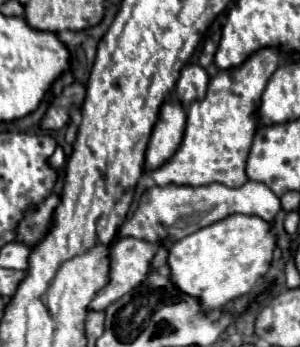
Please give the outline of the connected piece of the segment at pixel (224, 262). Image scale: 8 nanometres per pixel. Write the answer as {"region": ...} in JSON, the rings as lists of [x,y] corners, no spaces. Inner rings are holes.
{"region":[[[232,215],[232,217],[224,217],[220,221],[216,221],[216,225],[208,225],[204,229],[198,229],[192,235],[186,235],[184,239],[176,241],[170,249],[170,279],[172,283],[182,289],[184,293],[198,297],[202,303],[202,309],[212,311],[212,309],[220,309],[222,305],[230,303],[232,299],[250,293],[260,279],[264,279],[270,261],[272,261],[272,253],[276,249],[276,241],[278,237],[272,233],[272,225],[256,215]]]}

